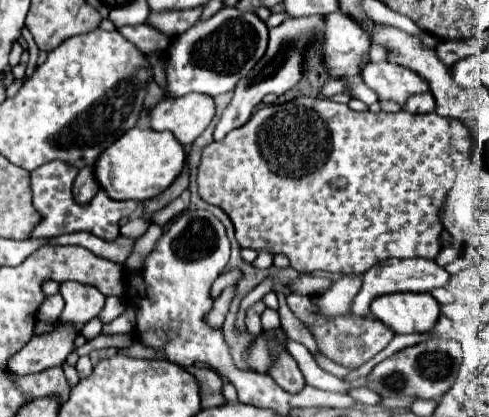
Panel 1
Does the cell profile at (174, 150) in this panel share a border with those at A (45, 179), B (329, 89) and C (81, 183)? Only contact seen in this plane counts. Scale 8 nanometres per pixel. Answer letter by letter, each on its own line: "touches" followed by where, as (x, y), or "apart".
A: touches (118, 199)
B: apart
C: touches (96, 178)

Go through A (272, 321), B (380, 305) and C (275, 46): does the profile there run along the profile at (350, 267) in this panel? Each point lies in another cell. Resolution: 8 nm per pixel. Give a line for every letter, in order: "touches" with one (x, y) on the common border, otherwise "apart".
A: apart
B: apart
C: touches (236, 128)

